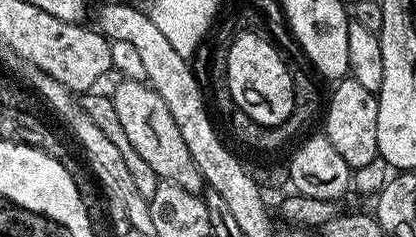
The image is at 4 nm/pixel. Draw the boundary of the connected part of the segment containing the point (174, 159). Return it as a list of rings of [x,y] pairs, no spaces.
[[[119,79],[112,91],[112,99],[116,106],[116,115],[120,118],[120,126],[124,126],[124,134],[128,134],[128,142],[156,170],[159,180],[176,182],[189,192],[201,193],[204,181],[196,162],[192,162],[192,154],[188,154],[188,146],[180,136],[176,122],[172,122],[172,114],[168,114],[168,106],[164,106],[164,98],[156,94],[156,90],[141,80]]]

